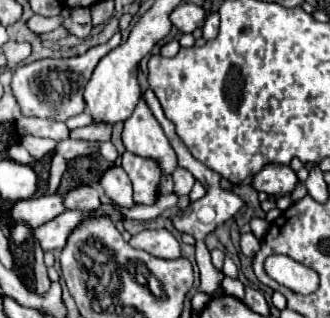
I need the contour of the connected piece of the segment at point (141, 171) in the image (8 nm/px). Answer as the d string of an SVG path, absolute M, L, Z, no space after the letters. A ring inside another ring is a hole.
M123 152L121 166L129 174L135 190L135 204L153 206L159 196L159 182L161 182L161 170L159 162L153 158L143 158L131 152Z

